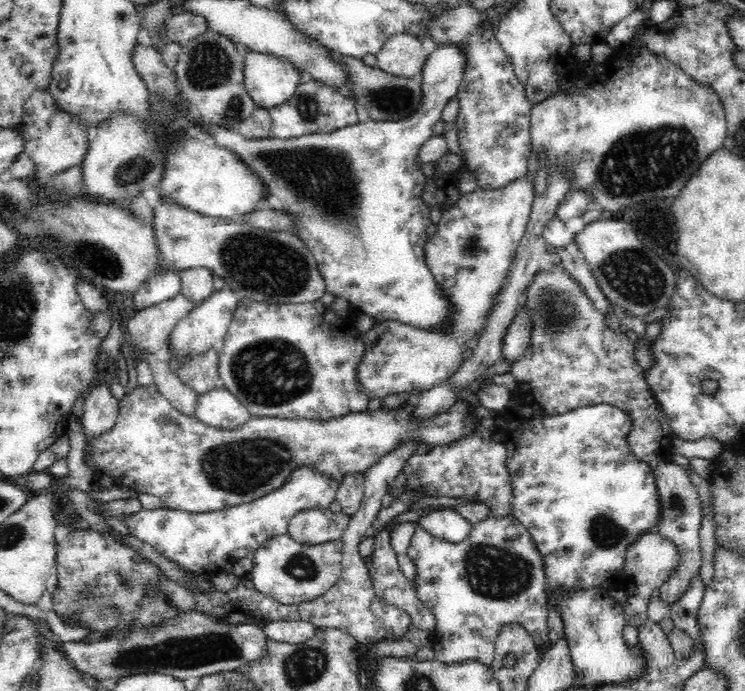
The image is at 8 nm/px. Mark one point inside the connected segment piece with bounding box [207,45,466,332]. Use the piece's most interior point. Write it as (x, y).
(356, 193)

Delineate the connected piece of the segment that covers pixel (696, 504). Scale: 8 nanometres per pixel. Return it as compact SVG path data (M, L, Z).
M671 461L660 464L656 469L655 484L662 504L662 520L656 533L661 534L670 542L676 544L678 552L681 552L681 560L674 570L673 576L666 580L660 587L660 600L664 605L672 606L688 590L692 578L699 574L702 562L699 531L702 525L702 509L700 509L699 495L696 486L690 481L690 476L684 467L678 466Z

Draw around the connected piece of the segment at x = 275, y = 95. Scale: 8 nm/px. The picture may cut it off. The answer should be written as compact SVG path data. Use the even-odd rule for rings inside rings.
M245 50L245 87L259 108L286 102L303 81L300 69L286 57Z

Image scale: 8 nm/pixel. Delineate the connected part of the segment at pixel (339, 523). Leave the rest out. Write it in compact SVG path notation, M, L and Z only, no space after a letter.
M326 508L302 509L291 516L287 534L300 543L325 543L341 539L351 519L349 514L337 515Z

